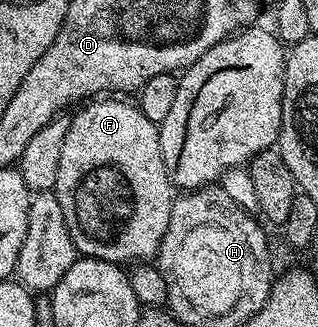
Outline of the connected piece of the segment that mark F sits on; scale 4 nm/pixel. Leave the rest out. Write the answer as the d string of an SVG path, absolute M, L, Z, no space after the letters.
M97 98L81 106L86 108L76 109L78 112L69 120L67 138L63 138L63 150L59 150L55 189L78 253L118 266L125 266L128 260L145 262L156 257L175 199L175 189L169 182L169 171L165 169L159 146L158 125L146 118L136 103L129 101L128 104L125 100L128 99Z

